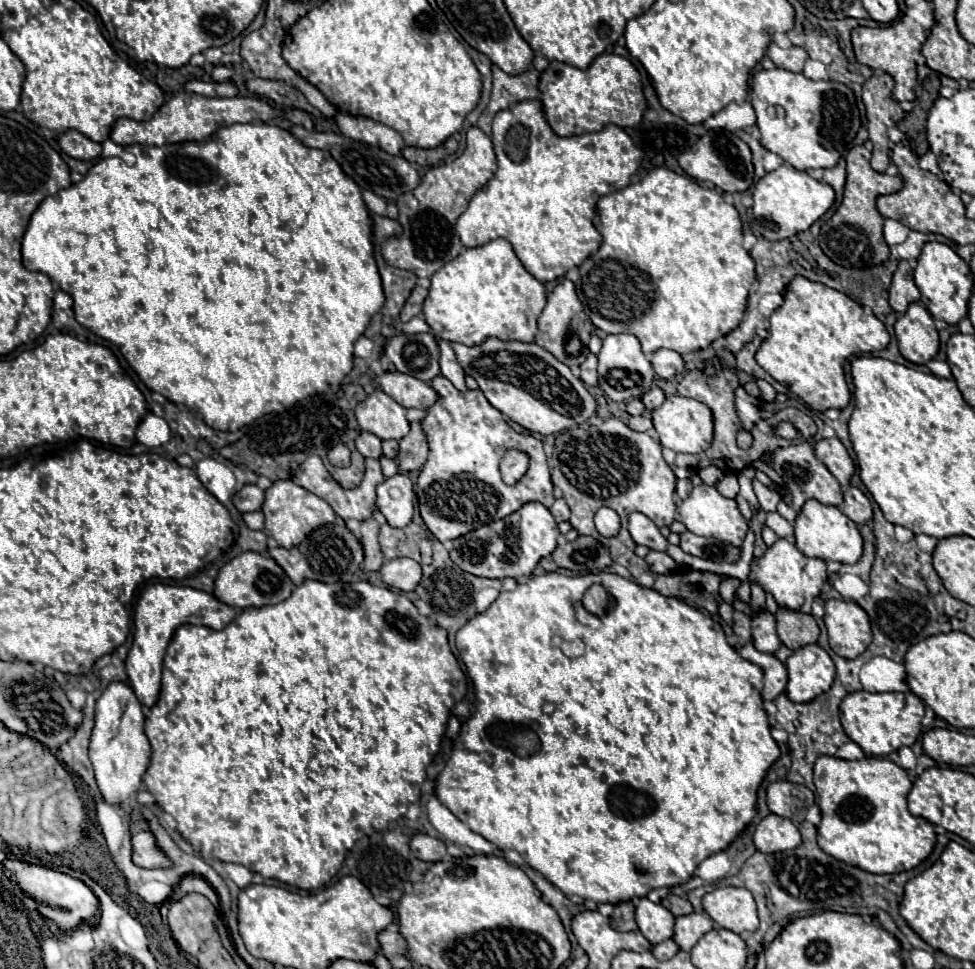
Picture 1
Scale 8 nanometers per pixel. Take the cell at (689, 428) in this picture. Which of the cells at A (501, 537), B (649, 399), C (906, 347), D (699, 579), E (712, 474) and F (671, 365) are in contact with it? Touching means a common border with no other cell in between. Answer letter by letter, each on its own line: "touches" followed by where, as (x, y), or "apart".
A: apart
B: touches (660, 404)
C: apart
D: apart
E: apart
F: apart

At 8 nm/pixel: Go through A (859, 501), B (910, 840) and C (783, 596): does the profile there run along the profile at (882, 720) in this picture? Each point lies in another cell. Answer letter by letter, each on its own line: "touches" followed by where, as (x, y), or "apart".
A: apart
B: touches (878, 756)
C: apart

